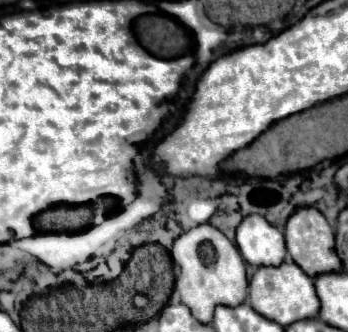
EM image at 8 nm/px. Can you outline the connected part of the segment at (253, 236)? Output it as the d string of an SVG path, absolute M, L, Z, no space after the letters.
M251 214L241 222L237 246L251 266L279 266L287 254L283 234L259 214Z

